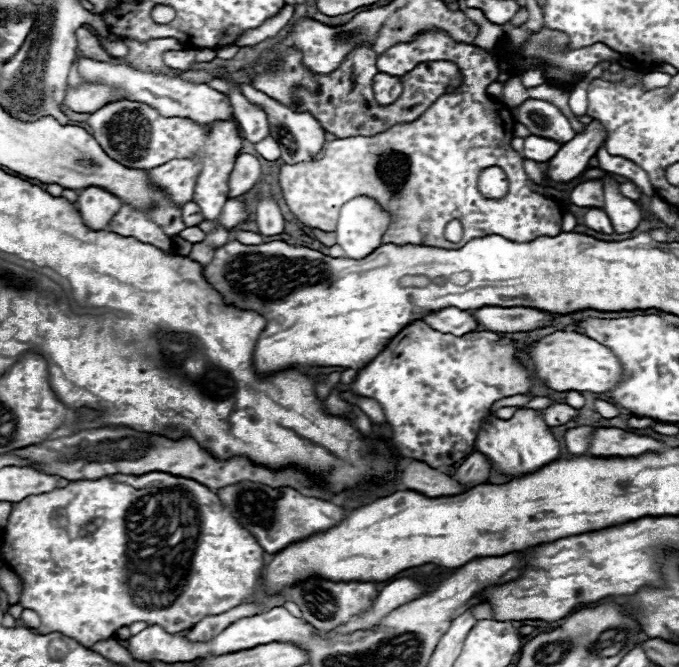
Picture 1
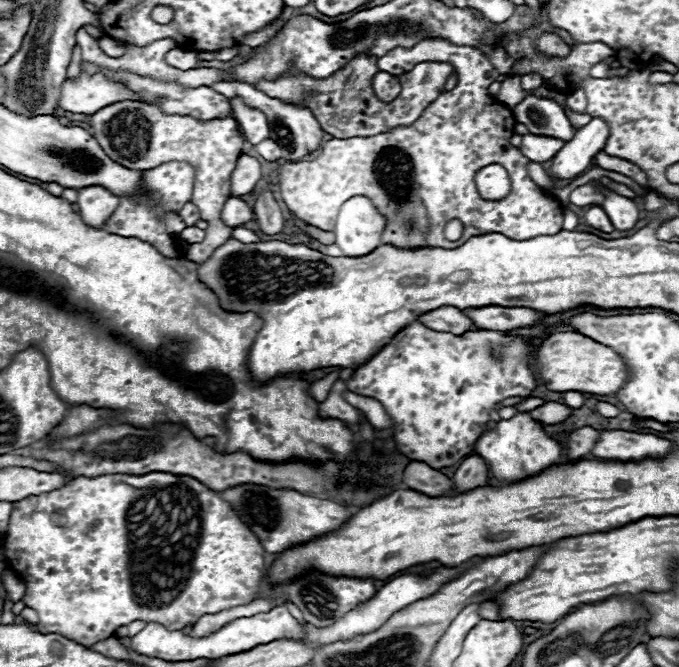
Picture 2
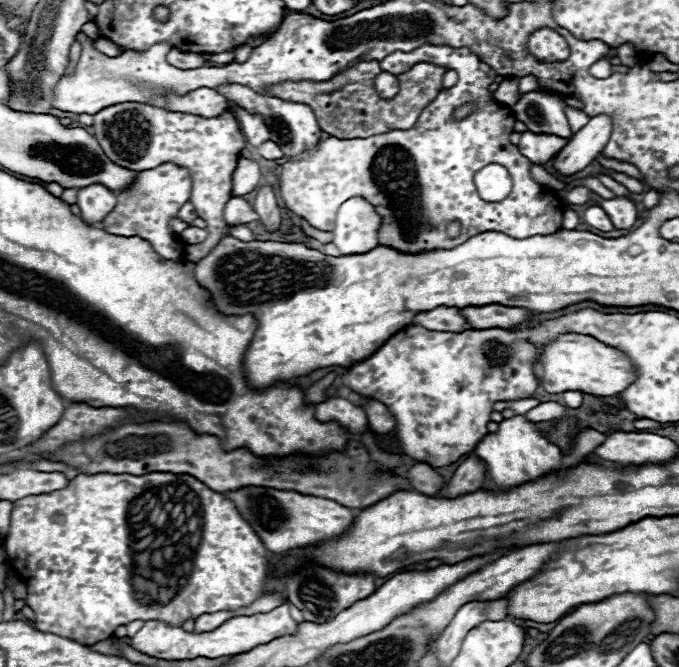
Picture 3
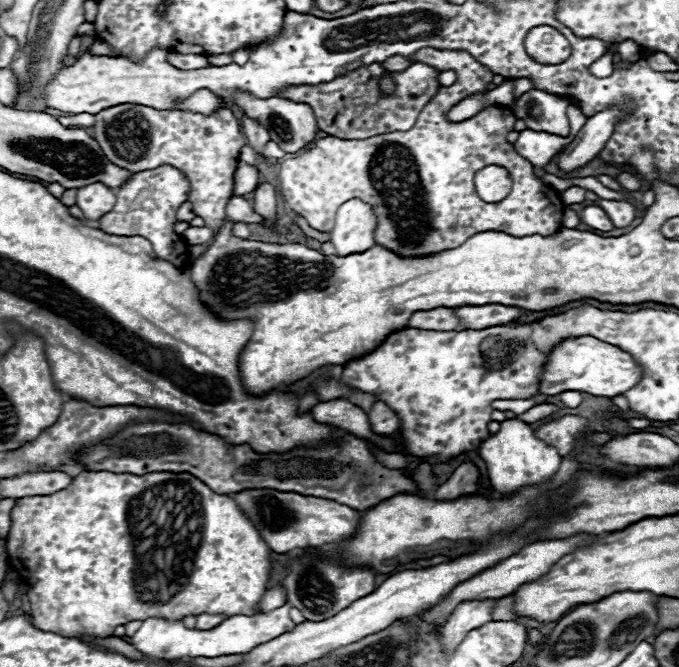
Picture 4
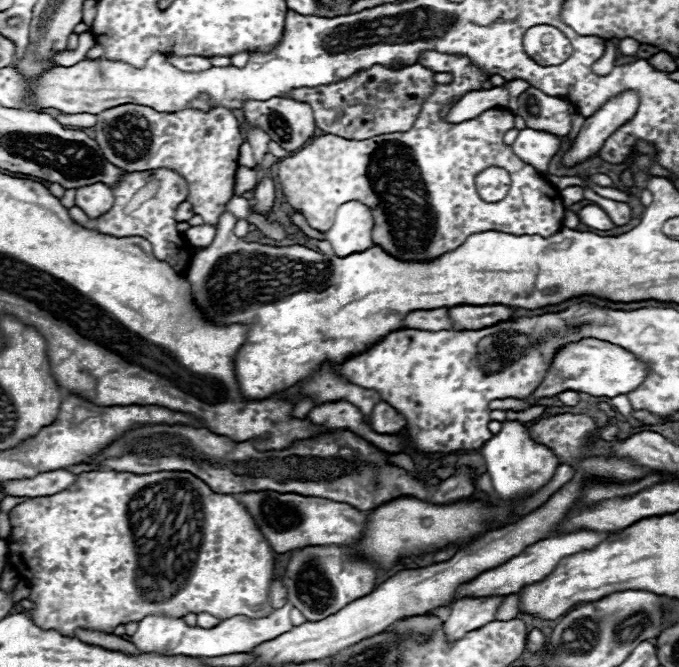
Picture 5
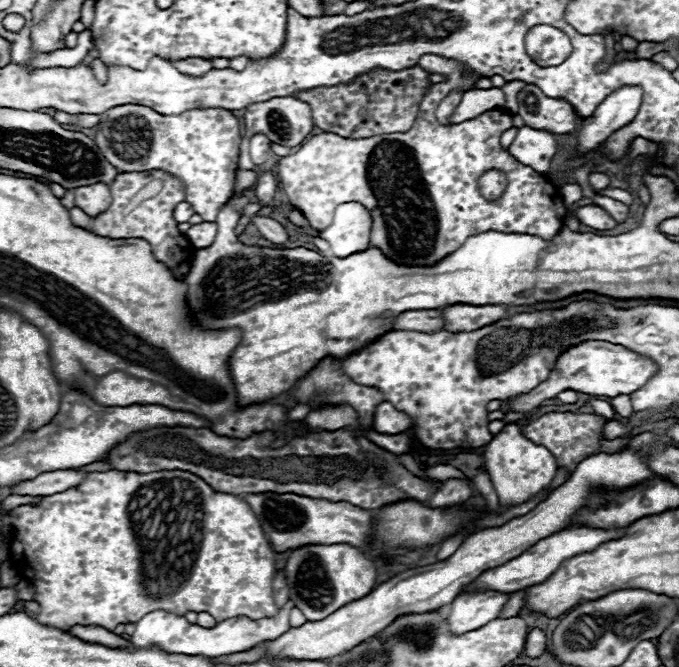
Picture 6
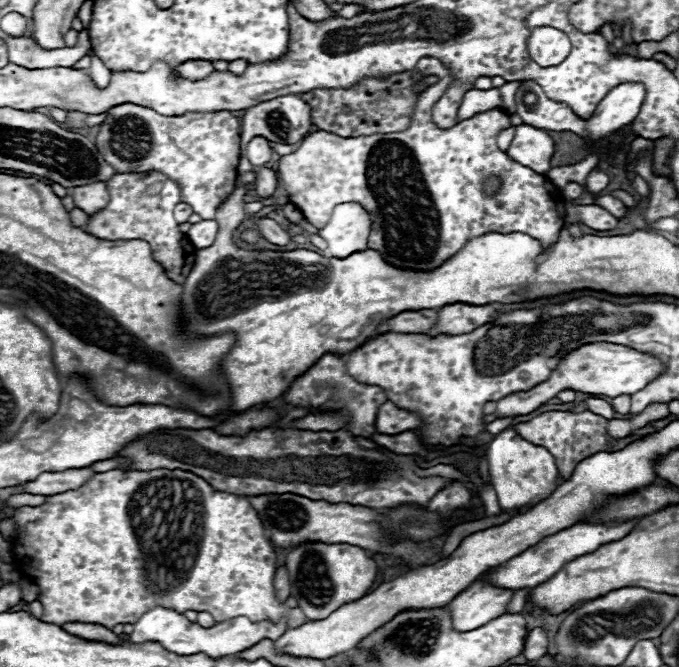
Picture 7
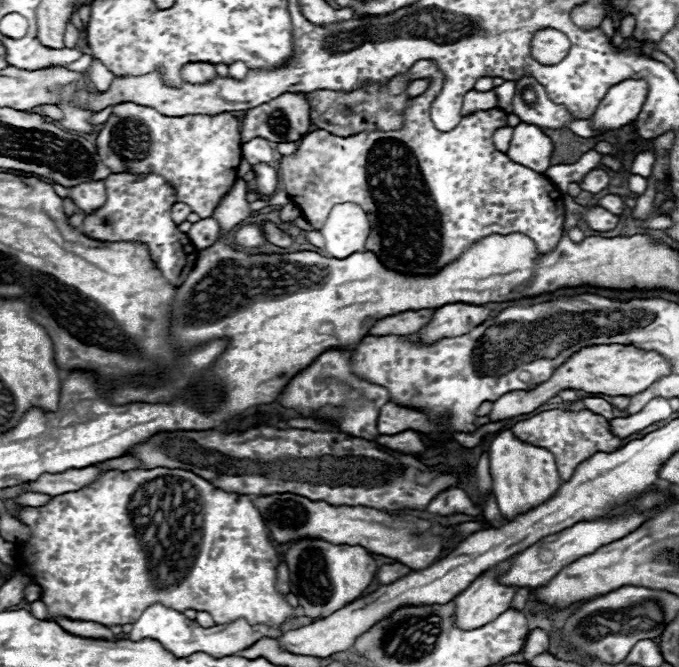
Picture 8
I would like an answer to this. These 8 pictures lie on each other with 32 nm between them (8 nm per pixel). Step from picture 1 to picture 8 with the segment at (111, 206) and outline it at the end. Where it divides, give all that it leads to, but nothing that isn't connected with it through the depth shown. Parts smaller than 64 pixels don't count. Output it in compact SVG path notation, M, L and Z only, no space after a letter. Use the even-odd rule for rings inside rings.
M92 180L92 182L82 182L70 188L70 200L82 208L86 214L94 212L106 202L106 188L102 180Z

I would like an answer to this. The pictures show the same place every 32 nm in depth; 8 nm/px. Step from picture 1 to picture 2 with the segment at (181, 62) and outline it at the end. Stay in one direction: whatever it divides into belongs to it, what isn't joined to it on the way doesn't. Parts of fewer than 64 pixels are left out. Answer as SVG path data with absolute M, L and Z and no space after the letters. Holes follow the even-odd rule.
M174 48L166 54L166 62L174 68L180 68L180 70L190 70L190 68L196 68L200 64L200 58L196 52L184 52L180 48Z

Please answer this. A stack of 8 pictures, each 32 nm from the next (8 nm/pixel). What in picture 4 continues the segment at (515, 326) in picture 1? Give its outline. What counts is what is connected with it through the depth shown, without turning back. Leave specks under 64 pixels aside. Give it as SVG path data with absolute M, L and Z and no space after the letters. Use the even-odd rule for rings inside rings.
M486 304L486 306L460 306L454 308L456 318L460 318L460 328L464 330L482 330L488 326L508 324L520 318L520 308L502 306L502 304Z

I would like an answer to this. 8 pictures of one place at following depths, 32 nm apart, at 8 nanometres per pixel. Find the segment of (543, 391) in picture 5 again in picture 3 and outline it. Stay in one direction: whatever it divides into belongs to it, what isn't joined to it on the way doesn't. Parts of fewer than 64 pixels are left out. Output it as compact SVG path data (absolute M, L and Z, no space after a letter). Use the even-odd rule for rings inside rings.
M564 334L548 344L540 363L543 368L541 386L550 394L578 390L592 396L618 396L636 380L636 368L624 352L582 334Z

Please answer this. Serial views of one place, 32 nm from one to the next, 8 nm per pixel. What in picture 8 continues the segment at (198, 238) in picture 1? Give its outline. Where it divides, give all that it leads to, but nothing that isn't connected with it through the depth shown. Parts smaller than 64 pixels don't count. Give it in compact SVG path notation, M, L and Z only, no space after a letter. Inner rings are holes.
M202 218L194 222L192 228L188 230L188 238L198 250L212 246L218 240L218 236L220 236L220 224L214 218Z

